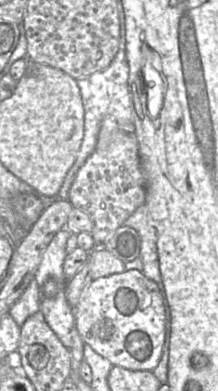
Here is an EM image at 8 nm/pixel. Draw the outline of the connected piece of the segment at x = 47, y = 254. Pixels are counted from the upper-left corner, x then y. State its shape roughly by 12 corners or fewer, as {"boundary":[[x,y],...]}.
{"boundary":[[59,231],[46,248],[34,277],[66,285],[63,263],[72,233]]}

